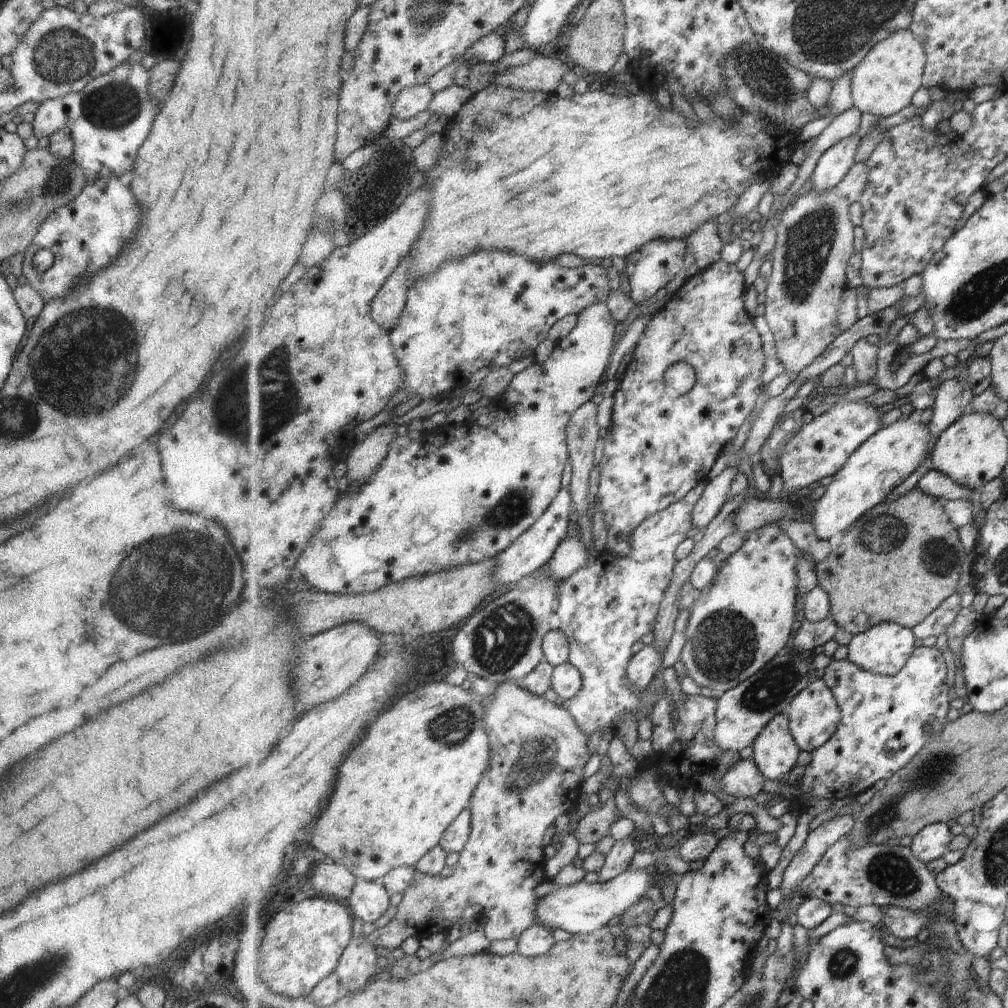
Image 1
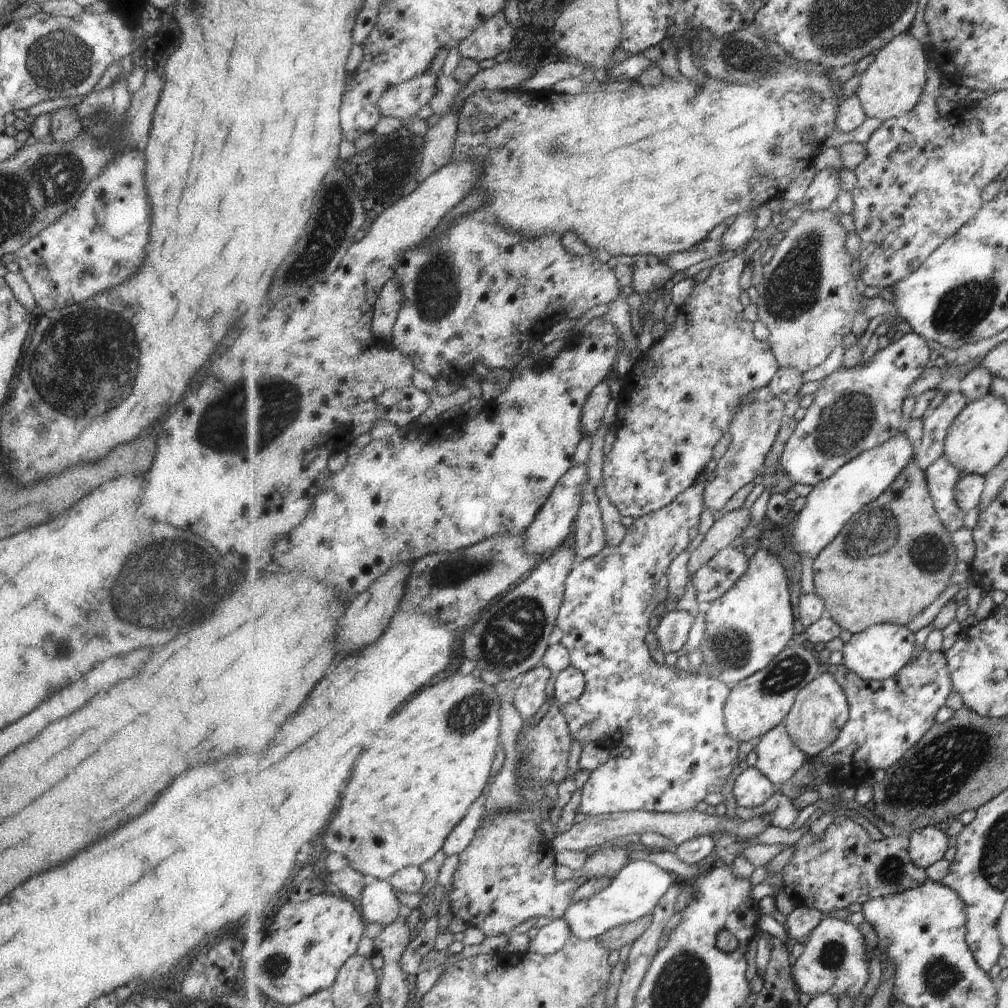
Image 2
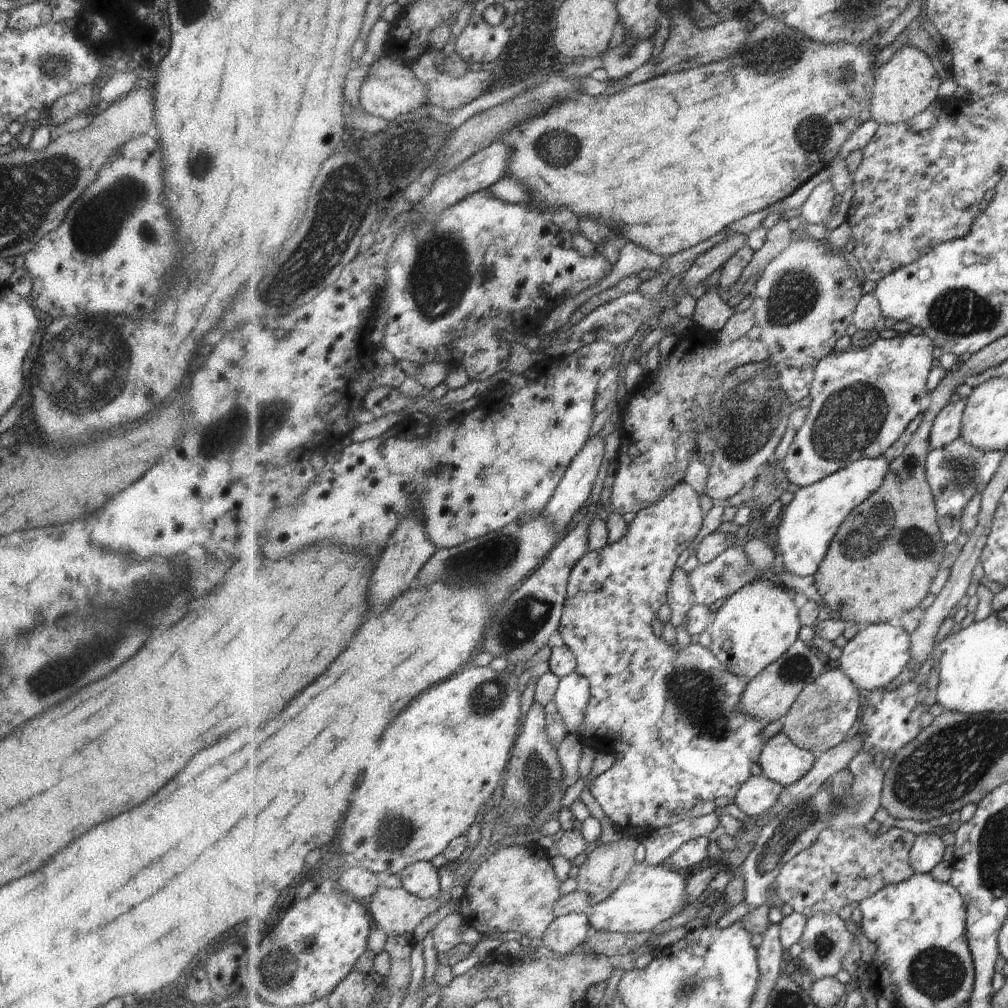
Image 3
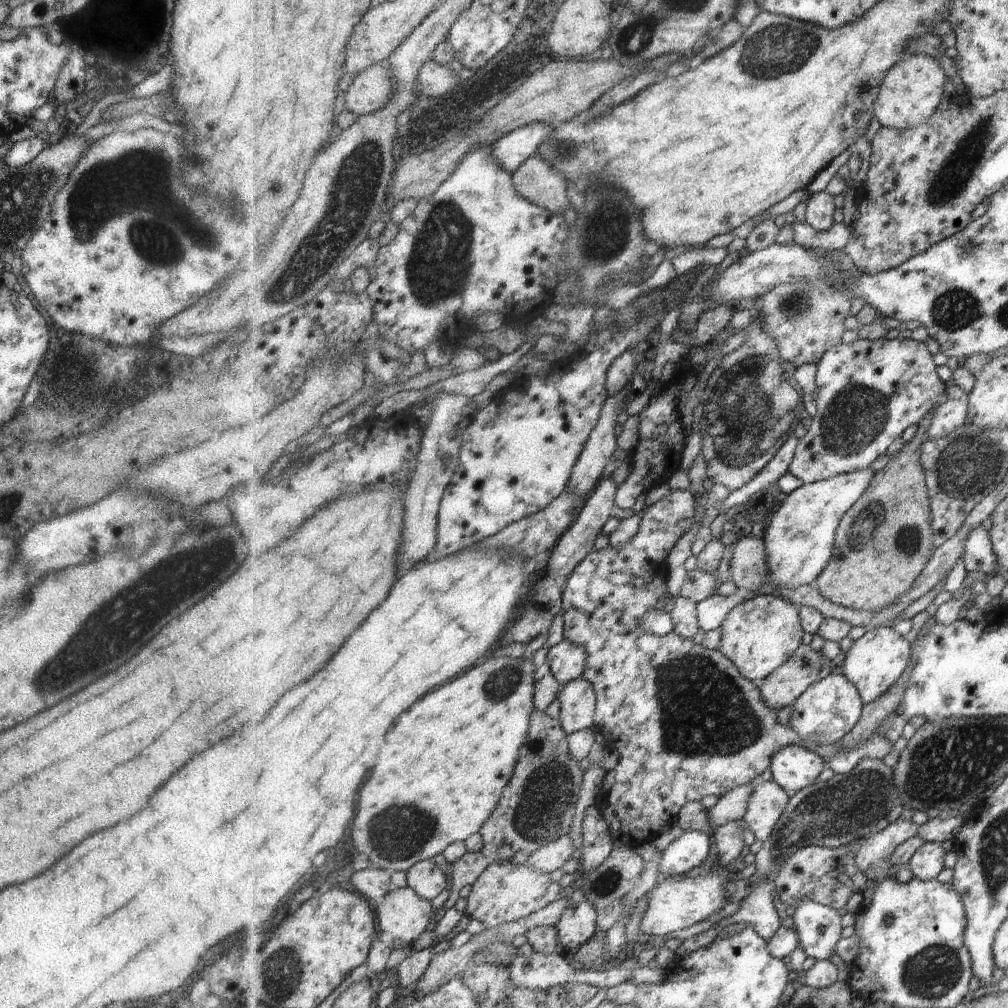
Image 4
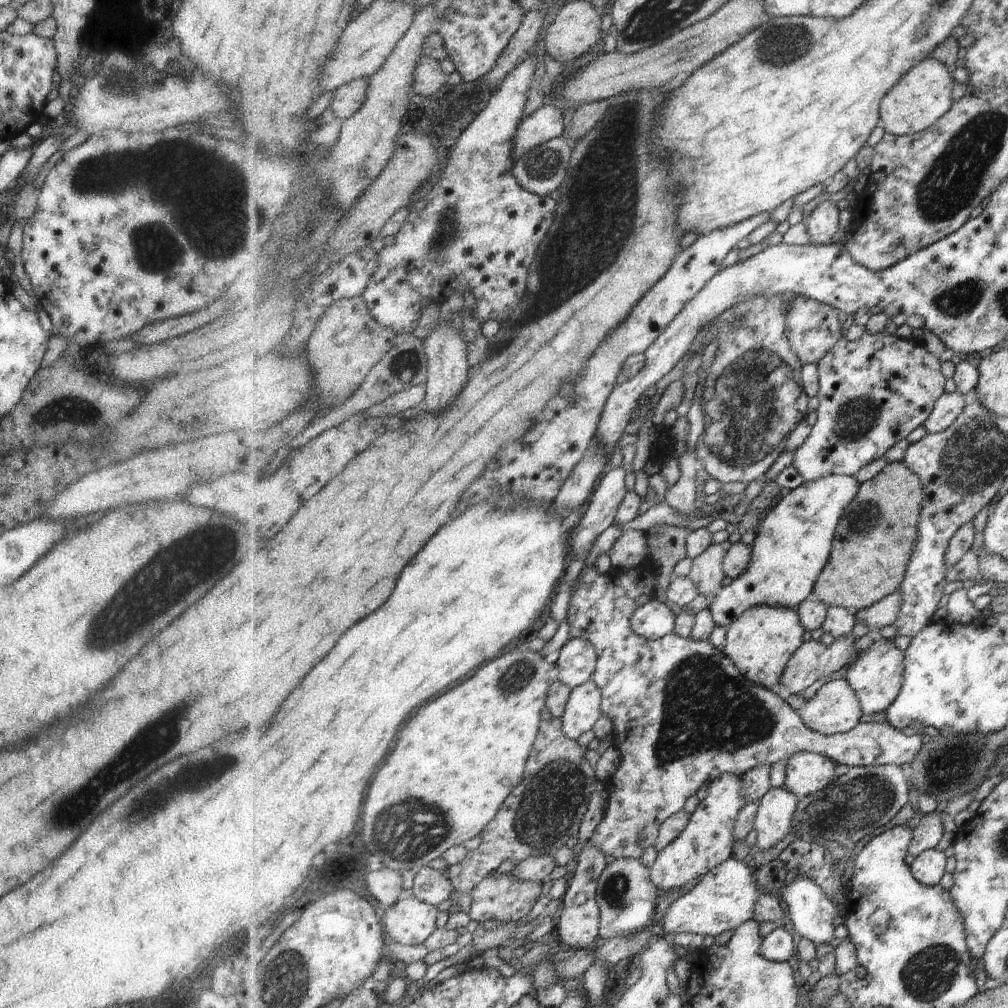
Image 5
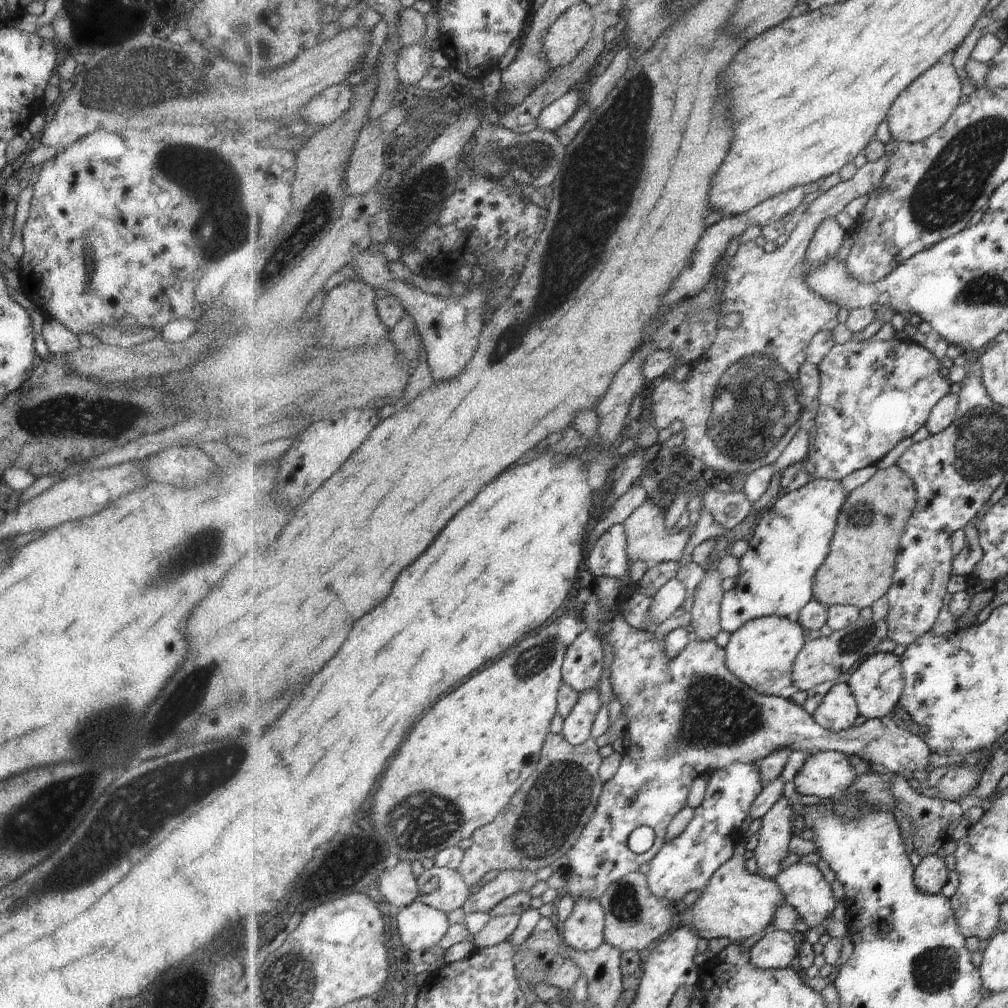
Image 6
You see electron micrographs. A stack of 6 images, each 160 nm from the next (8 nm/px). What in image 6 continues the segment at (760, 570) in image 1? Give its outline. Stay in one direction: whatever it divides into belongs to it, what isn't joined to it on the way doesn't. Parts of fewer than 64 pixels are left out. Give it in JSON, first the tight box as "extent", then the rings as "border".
{"extent":[725,615,807,697],"border":[[[775,615],[759,617],[730,635],[725,647],[726,663],[747,686],[764,695],[780,697],[787,686],[793,685],[794,662],[807,641],[799,621]]]}

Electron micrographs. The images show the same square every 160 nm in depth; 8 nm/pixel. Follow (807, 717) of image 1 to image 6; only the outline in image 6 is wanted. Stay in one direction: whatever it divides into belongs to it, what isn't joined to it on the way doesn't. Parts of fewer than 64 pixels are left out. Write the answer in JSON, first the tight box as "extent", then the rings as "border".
{"extent":[813,682,859,732],"border":[[[847,682],[833,685],[813,712],[814,719],[833,732],[855,727],[859,715],[858,700]]]}

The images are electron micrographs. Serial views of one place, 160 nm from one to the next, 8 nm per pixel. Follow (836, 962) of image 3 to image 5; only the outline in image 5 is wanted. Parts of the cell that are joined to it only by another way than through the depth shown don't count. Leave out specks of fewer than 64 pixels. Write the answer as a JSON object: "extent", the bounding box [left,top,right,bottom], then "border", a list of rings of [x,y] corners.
{"extent":[782,877,842,945],"border":[[[805,877],[795,878],[793,882],[787,884],[782,895],[788,905],[793,928],[801,937],[808,938],[815,945],[829,944],[831,940],[835,940],[835,927],[841,920],[842,912],[816,882]]]}

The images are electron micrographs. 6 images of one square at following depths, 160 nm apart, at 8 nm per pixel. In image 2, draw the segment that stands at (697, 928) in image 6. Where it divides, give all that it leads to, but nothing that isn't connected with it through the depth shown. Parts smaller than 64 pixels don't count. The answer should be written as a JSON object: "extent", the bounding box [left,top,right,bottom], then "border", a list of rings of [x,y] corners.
{"extent":[562,857,674,940],"border":[[[641,857],[637,861],[627,863],[612,883],[598,895],[579,902],[572,900],[566,914],[562,917],[570,924],[575,937],[583,940],[601,938],[612,928],[634,923],[644,916],[653,915],[654,908],[672,886],[674,886],[674,880],[671,872]]]}

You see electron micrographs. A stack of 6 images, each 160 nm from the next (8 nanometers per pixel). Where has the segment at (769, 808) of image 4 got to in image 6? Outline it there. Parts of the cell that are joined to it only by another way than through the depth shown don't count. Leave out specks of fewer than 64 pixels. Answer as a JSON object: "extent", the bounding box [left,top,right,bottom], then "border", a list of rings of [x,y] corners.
{"extent":[755,795,796,879],"border":[[[783,795],[761,819],[755,858],[759,872],[770,879],[782,872],[781,862],[790,854],[792,822],[796,806]]]}

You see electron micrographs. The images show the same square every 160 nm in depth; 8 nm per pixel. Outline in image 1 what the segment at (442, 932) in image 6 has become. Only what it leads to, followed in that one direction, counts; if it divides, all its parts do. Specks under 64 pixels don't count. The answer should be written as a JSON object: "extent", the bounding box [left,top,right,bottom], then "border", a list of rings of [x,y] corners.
{"extent":[348,880,390,923],"border":[[[359,880],[348,898],[348,906],[363,923],[376,923],[389,910],[390,895],[390,892],[376,881]]]}

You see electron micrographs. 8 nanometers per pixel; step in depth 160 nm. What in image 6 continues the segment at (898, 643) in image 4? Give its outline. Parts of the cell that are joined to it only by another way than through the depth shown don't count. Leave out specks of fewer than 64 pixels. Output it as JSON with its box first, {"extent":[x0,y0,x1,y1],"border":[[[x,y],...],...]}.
{"extent":[847,653,905,719],"border":[[[877,653],[870,656],[856,667],[847,681],[855,698],[858,700],[861,716],[866,719],[880,719],[895,710],[899,698],[903,696],[905,678],[901,657],[892,653]]]}

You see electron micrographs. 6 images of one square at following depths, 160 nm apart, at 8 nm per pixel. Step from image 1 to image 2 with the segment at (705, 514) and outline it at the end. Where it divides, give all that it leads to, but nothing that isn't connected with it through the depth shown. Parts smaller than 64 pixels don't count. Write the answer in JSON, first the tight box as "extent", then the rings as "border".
{"extent":[704,388,785,513],"border":[[[768,388],[752,392],[736,412],[727,433],[732,437],[731,443],[725,454],[707,471],[706,491],[704,492],[705,508],[711,513],[723,512],[727,502],[749,482],[763,468],[767,454],[771,452],[775,438],[781,430],[782,419],[785,418],[785,400],[774,395]]]}

